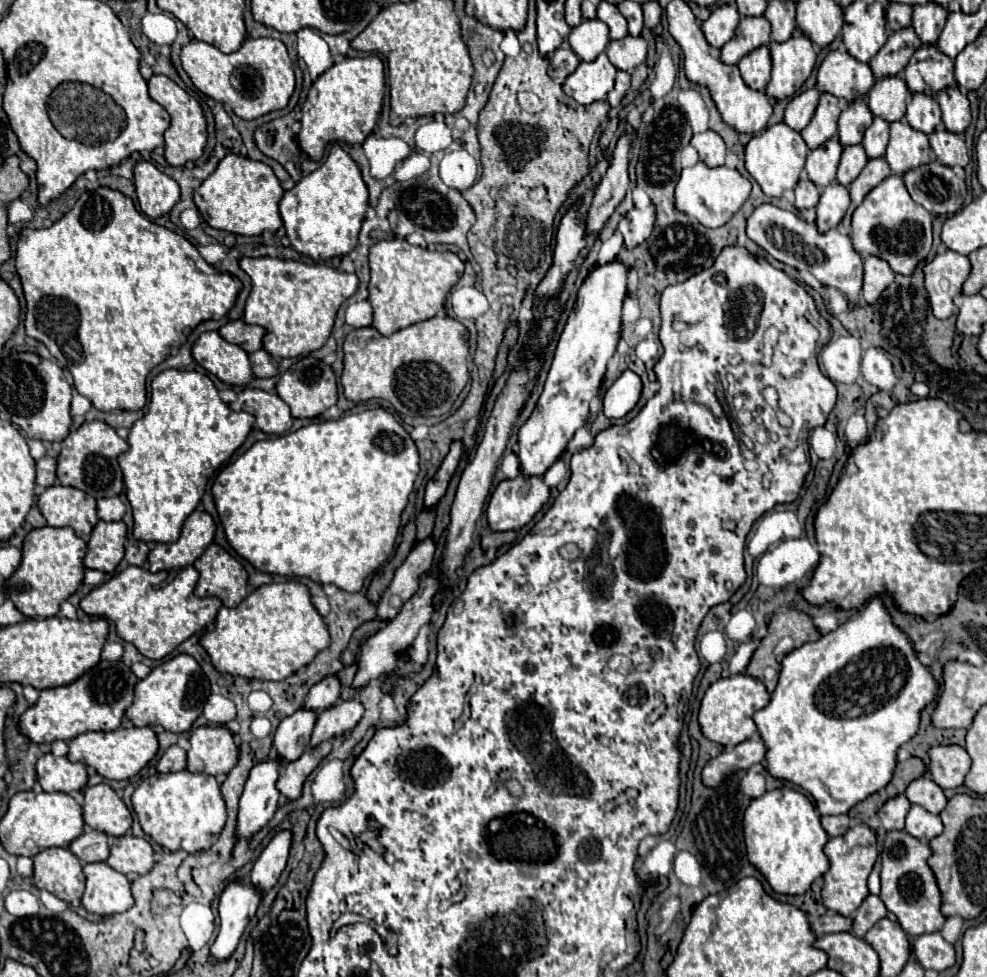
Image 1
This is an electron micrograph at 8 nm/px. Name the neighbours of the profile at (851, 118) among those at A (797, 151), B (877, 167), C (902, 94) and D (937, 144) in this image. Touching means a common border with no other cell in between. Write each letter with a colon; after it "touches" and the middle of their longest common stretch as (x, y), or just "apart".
A: apart
B: apart
C: touches (868, 107)
D: apart

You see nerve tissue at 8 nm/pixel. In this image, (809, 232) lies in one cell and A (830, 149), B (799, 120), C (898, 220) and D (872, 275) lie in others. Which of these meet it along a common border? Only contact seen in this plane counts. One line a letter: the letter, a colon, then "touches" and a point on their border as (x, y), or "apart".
A: apart
B: apart
C: touches (853, 246)
D: touches (862, 280)

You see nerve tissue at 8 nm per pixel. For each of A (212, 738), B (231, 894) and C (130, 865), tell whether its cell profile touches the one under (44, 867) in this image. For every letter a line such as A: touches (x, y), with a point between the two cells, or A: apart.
A: apart
B: apart
C: apart

